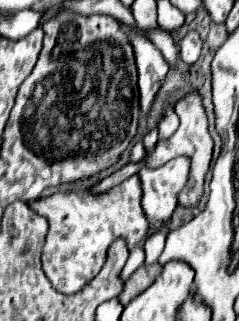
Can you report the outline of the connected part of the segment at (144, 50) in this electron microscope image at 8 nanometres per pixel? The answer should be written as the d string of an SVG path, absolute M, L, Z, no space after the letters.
M121 22L121 30L127 34L133 52L135 52L135 60L137 60L137 70L139 70L139 92L141 92L141 110L147 112L155 100L155 94L159 92L163 78L169 70L167 60L163 58L163 54L155 48L153 42L149 42L145 38L145 34L125 22Z

